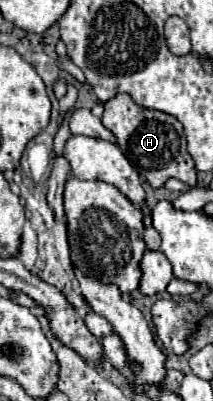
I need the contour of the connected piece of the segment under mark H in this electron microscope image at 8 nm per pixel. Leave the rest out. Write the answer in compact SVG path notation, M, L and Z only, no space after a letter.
M117 94L103 106L103 126L113 132L113 136L117 138L117 146L123 150L131 166L145 178L145 182L149 182L153 188L163 188L169 178L183 180L189 188L197 184L195 164L185 150L185 138L179 132L177 118L159 110L141 108L131 100L129 94Z

